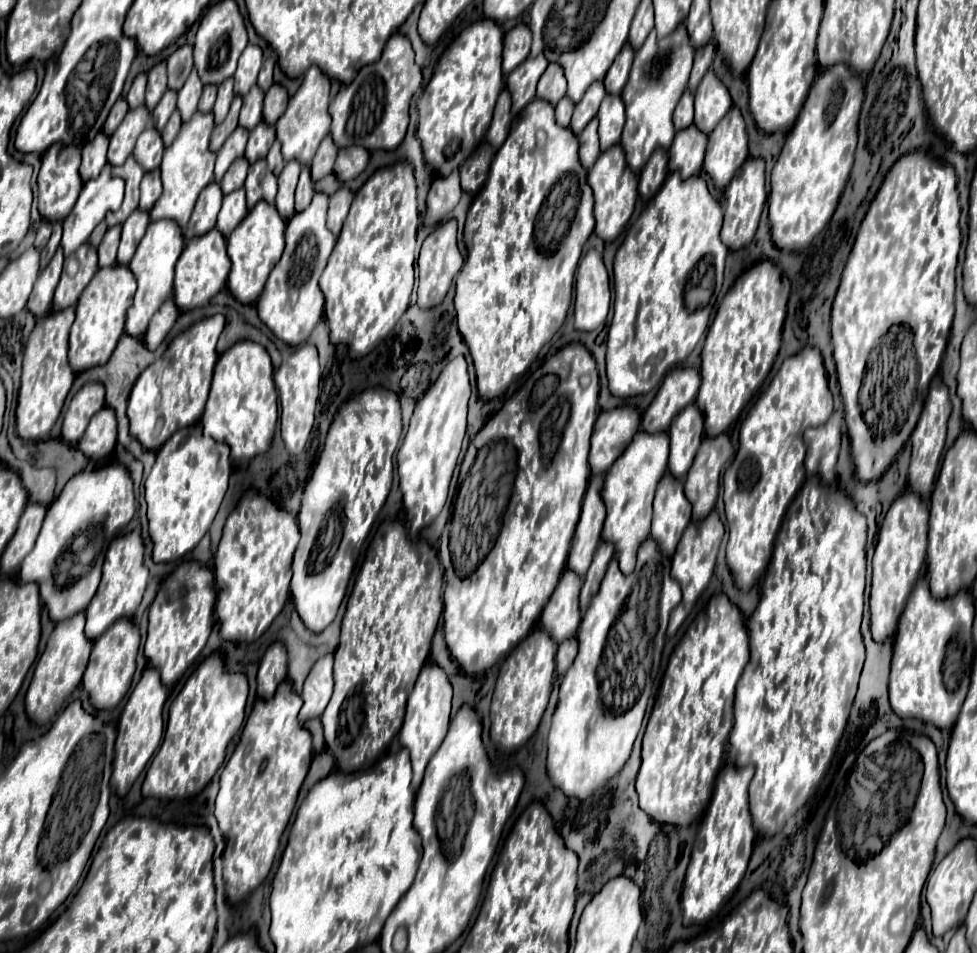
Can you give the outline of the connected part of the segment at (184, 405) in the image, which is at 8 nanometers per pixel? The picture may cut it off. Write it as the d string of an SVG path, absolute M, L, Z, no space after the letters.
M213 315L195 323L185 333L175 337L163 357L139 375L129 397L127 415L131 421L131 435L147 451L159 451L161 445L173 435L173 431L185 425L191 427L201 419L211 387L213 367L217 363L215 345L223 331L223 325L223 315Z

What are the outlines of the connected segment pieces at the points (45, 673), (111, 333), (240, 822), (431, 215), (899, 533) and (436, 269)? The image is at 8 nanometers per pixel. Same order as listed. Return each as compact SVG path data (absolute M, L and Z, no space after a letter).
M77 613L55 625L55 629L47 641L47 649L41 655L41 659L37 661L33 681L31 681L27 697L25 697L25 711L33 725L47 725L57 715L57 711L63 707L65 699L79 687L87 661L89 661L91 647L93 647L93 643L85 637L83 629L85 629L83 613Z
M123 265L99 269L91 283L85 287L77 303L77 317L69 337L69 365L75 373L83 373L91 367L105 365L109 361L119 337L123 335L125 313L133 303L135 289L137 283L133 279L133 273L129 271L129 267Z
M287 681L281 683L281 687L277 687L273 699L269 701L259 699L245 723L245 729L229 763L221 773L221 789L215 801L215 817L219 821L221 835L225 837L223 881L225 881L225 895L231 905L237 905L239 901L247 899L269 875L279 849L281 835L291 819L299 789L309 771L313 759L313 745L311 745L311 733L305 727L301 727L297 721L297 713L301 705L303 705L301 697L291 689Z
M453 171L445 179L435 179L431 185L431 191L427 195L427 213L423 223L427 227L437 227L459 203L461 199L461 185L459 185L459 173Z
M905 491L885 515L873 555L873 585L869 599L871 633L877 643L883 643L885 639L895 635L909 593L913 591L915 581L925 565L927 521L929 521L929 507L921 501L919 495L913 495L911 491Z
M451 219L447 223L441 223L425 241L421 247L419 255L419 289L417 289L417 305L421 309L433 309L441 305L445 299L453 277L461 271L463 267L463 257L457 247L457 223Z

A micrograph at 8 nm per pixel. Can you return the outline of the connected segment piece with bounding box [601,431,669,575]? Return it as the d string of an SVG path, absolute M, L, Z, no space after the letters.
M639 431L623 455L613 463L613 467L605 473L605 487L601 489L601 497L607 505L607 519L601 533L601 539L615 545L615 557L619 561L621 573L629 575L635 569L637 547L649 537L651 533L651 519L653 519L653 497L659 481L667 473L667 459L669 459L669 435L655 433L649 435Z

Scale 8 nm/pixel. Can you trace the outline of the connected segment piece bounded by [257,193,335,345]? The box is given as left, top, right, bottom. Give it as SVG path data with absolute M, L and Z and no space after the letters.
M315 193L311 205L305 211L295 213L287 221L285 253L281 261L273 267L265 291L257 301L261 321L275 333L277 339L287 345L305 343L319 319L323 317L325 299L319 289L319 277L335 247L335 237L327 228L328 205L329 197L325 193Z

